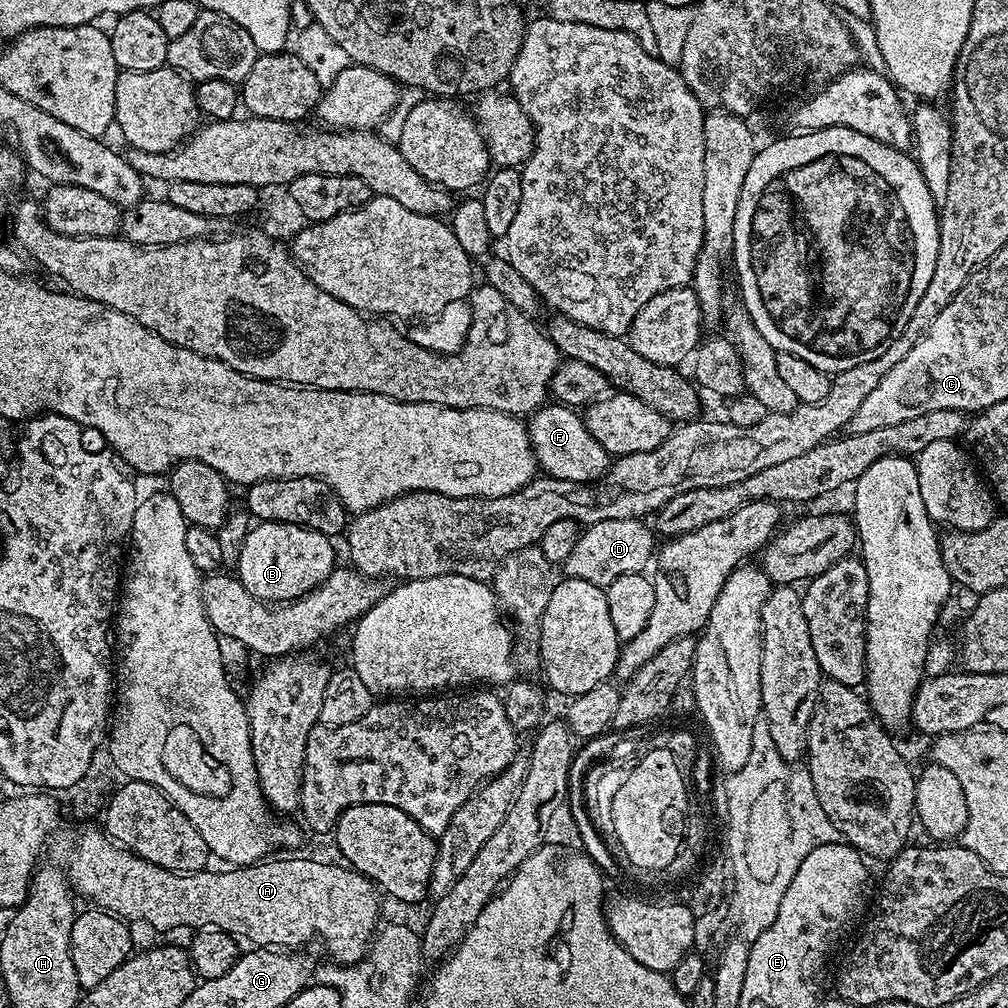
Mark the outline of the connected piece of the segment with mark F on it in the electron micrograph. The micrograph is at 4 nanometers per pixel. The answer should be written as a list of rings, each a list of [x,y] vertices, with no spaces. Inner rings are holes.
[[[545,403],[543,408],[531,413],[527,421],[528,437],[532,439],[532,449],[536,452],[536,462],[541,473],[559,480],[593,484],[603,478],[612,466],[613,457],[590,434],[584,425],[583,415],[577,409],[568,408],[565,404]]]

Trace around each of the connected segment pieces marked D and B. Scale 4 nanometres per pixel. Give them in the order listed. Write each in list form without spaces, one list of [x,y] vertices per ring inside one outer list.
[[[610,518],[587,525],[581,531],[578,542],[574,544],[570,558],[566,558],[562,566],[563,575],[607,586],[614,582],[614,578],[622,578],[622,574],[644,572],[647,564],[653,563],[654,553],[658,548],[658,540],[653,529],[649,525],[648,529],[644,523],[645,521],[640,518]]]
[[[269,520],[256,522],[246,534],[246,542],[242,542],[242,554],[238,558],[234,572],[242,586],[246,586],[246,590],[250,590],[250,594],[254,594],[260,600],[269,602],[296,600],[299,596],[314,590],[331,574],[332,569],[337,567],[338,560],[332,544],[333,541],[323,536],[321,532],[297,524],[279,524]]]

